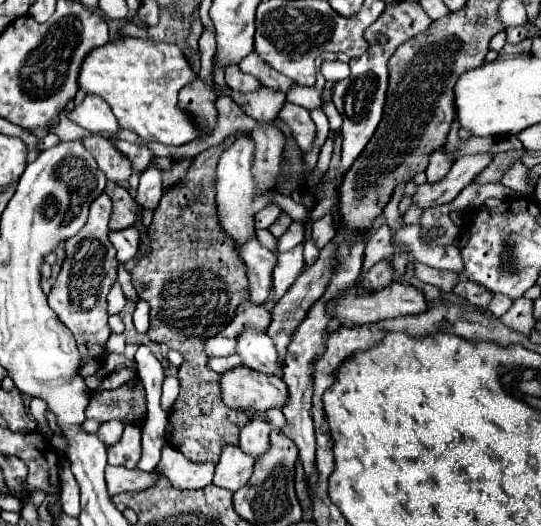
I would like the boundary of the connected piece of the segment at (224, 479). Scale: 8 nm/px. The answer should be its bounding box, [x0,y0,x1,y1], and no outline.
[214,446,254,492]

